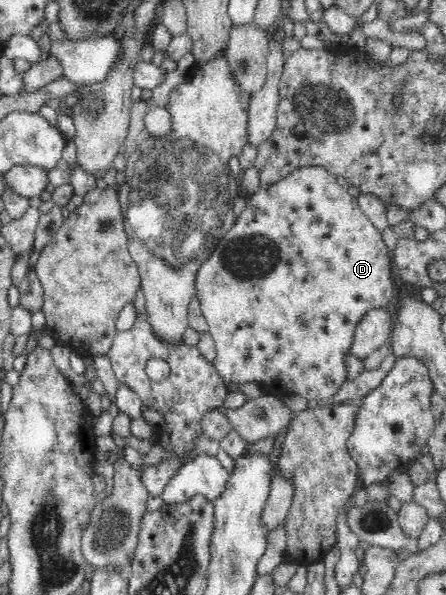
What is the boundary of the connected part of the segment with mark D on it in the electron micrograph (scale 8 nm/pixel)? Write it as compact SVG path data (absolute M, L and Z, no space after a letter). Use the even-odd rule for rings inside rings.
M301 165L289 172L287 177L275 181L267 189L260 189L251 198L247 198L247 208L235 221L233 227L226 236L214 248L209 260L197 271L195 276L195 292L199 299L202 315L209 326L209 333L213 337L216 356L213 360L213 367L217 374L221 375L224 381L231 381L238 384L262 383L267 384L267 390L281 390L291 392L306 400L315 398L328 399L340 390L343 382L347 382L345 374L347 367L341 358L350 353L350 346L355 335L357 324L364 319L364 316L372 311L372 308L392 308L396 295L398 283L391 279L392 252L387 250L383 236L371 223L371 220L361 211L358 200L343 186L339 186L337 180L330 172L322 166Z

